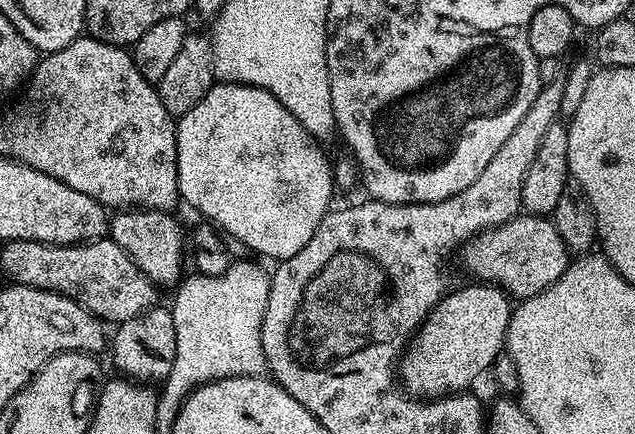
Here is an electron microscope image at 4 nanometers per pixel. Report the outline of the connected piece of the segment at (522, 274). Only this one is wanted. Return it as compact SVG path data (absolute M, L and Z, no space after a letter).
M520 213L508 223L481 231L467 240L461 248L463 267L476 280L490 283L507 292L512 300L537 297L565 273L569 262L567 246L561 241L554 222L542 215Z

